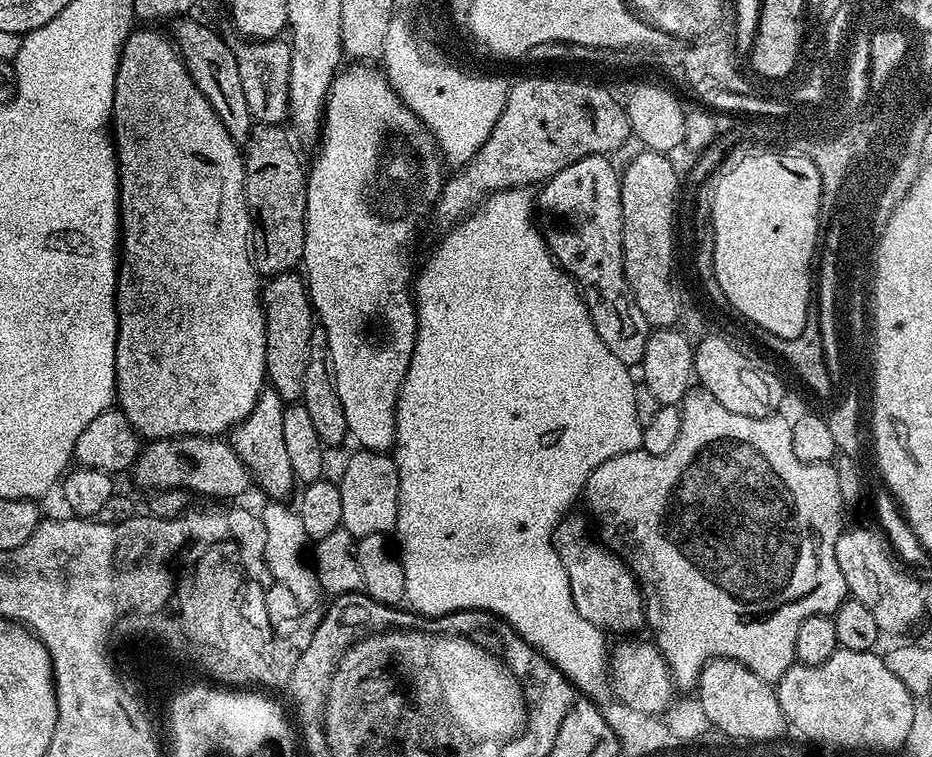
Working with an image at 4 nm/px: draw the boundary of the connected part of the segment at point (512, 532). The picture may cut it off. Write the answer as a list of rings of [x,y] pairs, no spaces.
[[[509,190],[506,192],[494,192],[487,200],[483,201],[475,210],[468,213],[460,223],[453,225],[447,232],[443,233],[440,245],[432,252],[432,257],[424,264],[424,269],[419,269],[418,275],[414,280],[414,299],[416,302],[416,345],[410,366],[406,370],[406,378],[400,387],[400,397],[396,403],[396,442],[394,445],[394,459],[398,470],[398,518],[396,519],[396,530],[394,533],[395,543],[398,545],[398,557],[405,572],[405,596],[410,596],[416,600],[421,616],[444,616],[447,612],[458,612],[461,608],[485,608],[487,611],[494,612],[501,616],[530,646],[537,648],[561,673],[569,680],[574,687],[585,692],[592,698],[598,697],[600,691],[605,691],[606,677],[609,675],[608,657],[610,655],[609,645],[604,645],[606,640],[605,633],[601,632],[594,622],[586,622],[582,614],[578,614],[578,606],[574,606],[572,595],[570,594],[570,578],[566,578],[566,570],[558,558],[558,554],[552,545],[552,535],[559,526],[561,520],[573,511],[572,503],[581,499],[586,482],[606,458],[614,458],[623,452],[635,452],[642,445],[642,434],[644,429],[638,422],[637,411],[635,409],[635,388],[637,381],[632,380],[629,365],[618,362],[610,350],[606,350],[606,342],[598,338],[598,330],[594,330],[594,322],[588,313],[588,307],[584,305],[584,298],[576,281],[557,264],[552,257],[552,252],[548,244],[544,241],[543,231],[538,227],[534,219],[534,196],[528,190]]]

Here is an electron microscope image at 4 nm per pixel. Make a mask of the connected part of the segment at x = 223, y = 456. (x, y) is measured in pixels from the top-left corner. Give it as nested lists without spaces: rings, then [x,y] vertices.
[[[171,436],[168,440],[153,440],[140,449],[136,463],[130,469],[130,477],[140,488],[159,490],[162,488],[183,488],[200,496],[240,496],[253,483],[254,477],[248,467],[238,458],[227,439],[214,436]]]

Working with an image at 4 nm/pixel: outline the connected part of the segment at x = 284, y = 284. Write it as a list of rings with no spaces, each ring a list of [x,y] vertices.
[[[299,271],[283,272],[271,277],[263,285],[262,303],[264,305],[264,325],[266,326],[266,380],[285,402],[300,402],[304,399],[304,383],[306,382],[306,366],[308,357],[312,355],[310,338],[314,327],[312,299],[308,296],[305,277]]]

